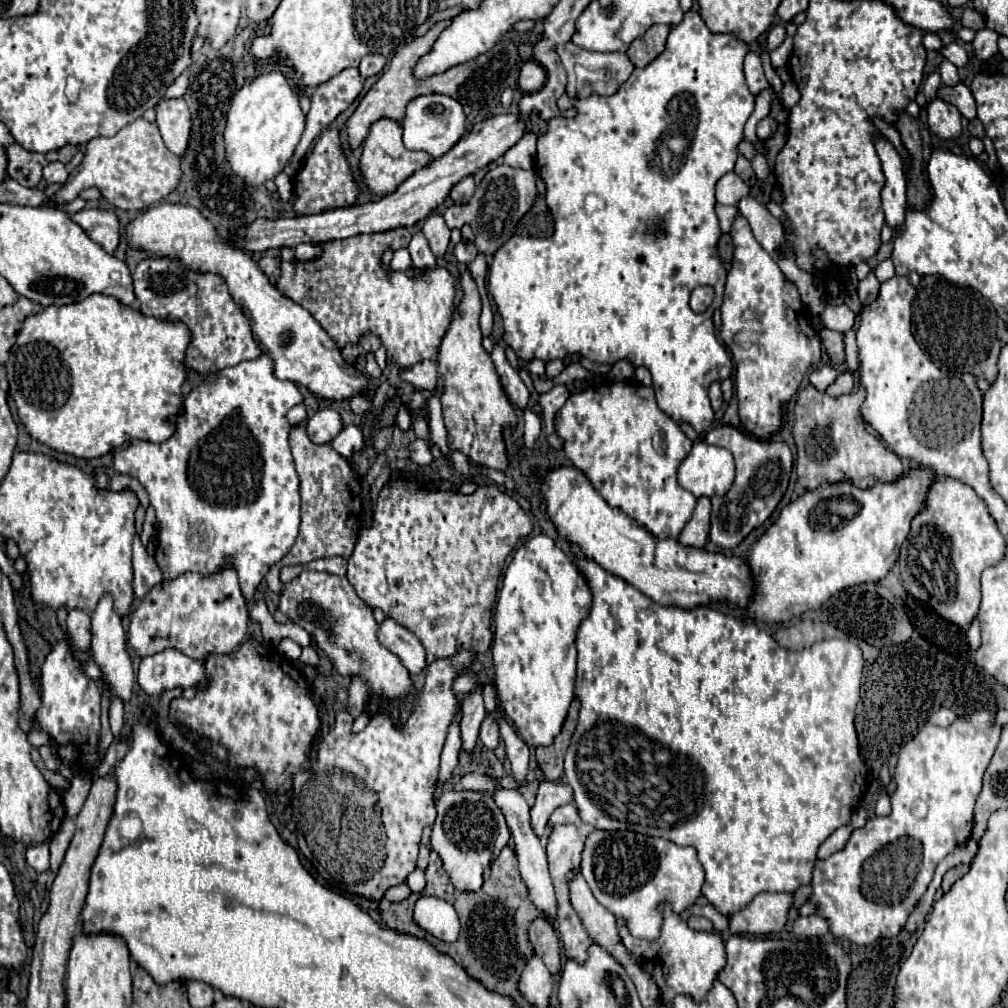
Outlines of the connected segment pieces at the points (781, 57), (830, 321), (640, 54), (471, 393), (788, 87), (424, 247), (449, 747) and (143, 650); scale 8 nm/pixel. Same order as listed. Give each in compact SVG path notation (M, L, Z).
M787 23L787 39L771 53L771 61L775 67L783 67L791 55L791 49L793 49L793 35L795 35L797 27L793 23Z
M827 305L819 313L819 321L827 329L835 329L835 331L841 331L841 333L845 333L853 327L853 319L855 319L855 313L847 305Z
M653 25L651 29L647 29L643 37L631 43L631 47L627 49L627 57L633 61L635 67L649 65L665 49L669 29L671 29L669 25Z
M469 271L461 275L461 287L465 295L457 307L449 331L441 341L439 359L437 359L437 377L439 377L439 385L443 387L441 405L443 405L445 427L449 433L449 447L463 451L479 465L505 471L507 459L505 459L505 443L501 433L505 425L515 425L517 417L501 387L495 365L481 345L483 341L483 333L479 327L481 297L475 279L471 277Z
M791 81L785 83L783 89L781 89L781 103L783 103L787 109L791 109L797 101L799 101L799 91L795 89L795 85L793 85Z
M415 233L407 249L411 253L411 263L415 267L415 269L407 269L405 271L407 277L419 277L419 275L423 275L427 271L433 271L437 267L437 259L431 253L431 249L429 249L427 239L423 237L423 233Z
M461 711L457 713L455 721L451 723L451 729L449 729L449 735L447 735L447 741L445 741L445 747L443 747L443 753L441 753L439 779L437 779L435 787L443 787L449 781L451 771L457 765L457 755L459 755L459 749L461 749L461 737L459 737L459 725L457 725L459 723L459 715L461 715Z
M233 565L205 577L201 573L183 573L177 579L157 583L137 607L133 607L129 625L129 647L147 657L159 649L179 649L197 661L207 653L231 653L245 639L249 625L247 601L239 589L237 571Z

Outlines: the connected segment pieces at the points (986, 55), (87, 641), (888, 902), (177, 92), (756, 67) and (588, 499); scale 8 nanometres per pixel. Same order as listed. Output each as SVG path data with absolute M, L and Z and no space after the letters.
M981 29L977 31L975 39L973 39L973 53L979 61L987 61L991 57L995 57L997 51L997 33L991 29Z
M79 609L69 611L67 627L71 633L71 639L79 651L87 651L91 645L91 617Z
M975 711L971 715L957 717L949 727L935 727L927 723L909 743L901 747L893 777L897 789L891 797L891 815L869 819L865 827L851 833L841 851L815 861L809 903L813 903L817 907L815 913L829 923L833 937L855 945L871 945L877 939L895 937L905 927L907 917L931 883L937 863L971 837L975 797L979 795L991 753L999 743L999 733L1001 727L993 725L991 711Z
M181 73L165 91L165 97L171 99L171 97L183 97L183 93L187 91L187 73Z
M753 51L747 53L747 57L745 57L745 79L747 79L749 91L753 95L759 95L763 89L769 87L769 83L765 79L765 73L763 73L763 67L761 67L761 59Z
M575 467L539 469L541 495L547 513L557 527L561 539L577 545L583 555L615 577L621 577L659 605L677 605L693 609L711 601L727 599L731 605L747 607L753 581L747 563L739 557L725 557L723 553L709 553L679 545L675 539L657 539L645 527L629 519L621 509L607 505L595 491L587 475Z

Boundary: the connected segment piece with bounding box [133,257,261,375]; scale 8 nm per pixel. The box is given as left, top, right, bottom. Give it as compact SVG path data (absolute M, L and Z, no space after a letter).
M147 257L137 265L133 283L143 315L181 321L189 327L191 341L185 351L185 367L189 371L211 375L225 367L237 365L239 361L261 355L261 349L253 339L249 319L233 301L221 275L187 269L181 261L171 257Z

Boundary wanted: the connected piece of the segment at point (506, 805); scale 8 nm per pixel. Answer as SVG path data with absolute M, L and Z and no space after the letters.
M495 787L491 797L497 803L497 807L503 811L507 827L511 831L511 837L515 841L515 853L517 853L517 859L519 859L519 871L521 871L521 877L523 877L525 885L529 887L531 901L535 903L537 909L543 909L545 913L555 917L555 891L553 891L553 883L551 883L549 869L547 869L547 855L545 855L545 849L539 843L539 837L533 833L531 819L529 819L529 805L527 805L525 797L517 789L503 789L503 787Z

